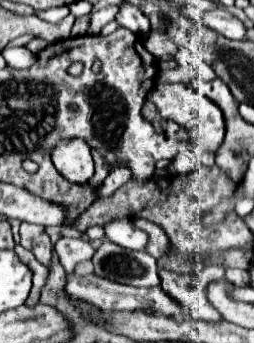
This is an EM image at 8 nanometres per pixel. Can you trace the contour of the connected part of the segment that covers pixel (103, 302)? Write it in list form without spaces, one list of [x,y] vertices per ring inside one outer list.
[[[88,274],[88,276],[70,276],[66,282],[66,292],[70,298],[82,300],[82,302],[90,302],[92,306],[100,308],[102,312],[116,312],[116,310],[146,310],[152,308],[162,316],[178,316],[182,314],[180,306],[160,288],[136,288],[136,286],[128,286],[128,284],[120,284],[108,278],[100,278],[96,274]]]

